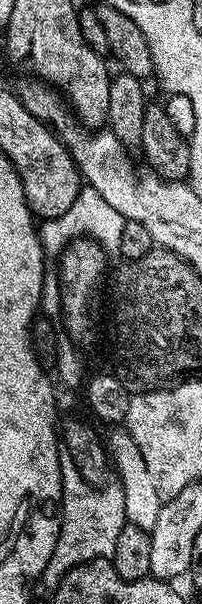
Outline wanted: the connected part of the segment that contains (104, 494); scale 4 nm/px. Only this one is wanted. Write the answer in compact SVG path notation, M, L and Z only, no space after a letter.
M60 453L61 484L63 485L63 501L59 507L59 535L53 548L53 556L49 556L49 564L45 568L41 582L48 588L59 585L66 574L73 568L96 562L98 558L110 559L113 548L117 548L117 536L128 521L127 511L123 508L123 491L118 485L108 484L102 489L89 486L81 478L71 455Z

